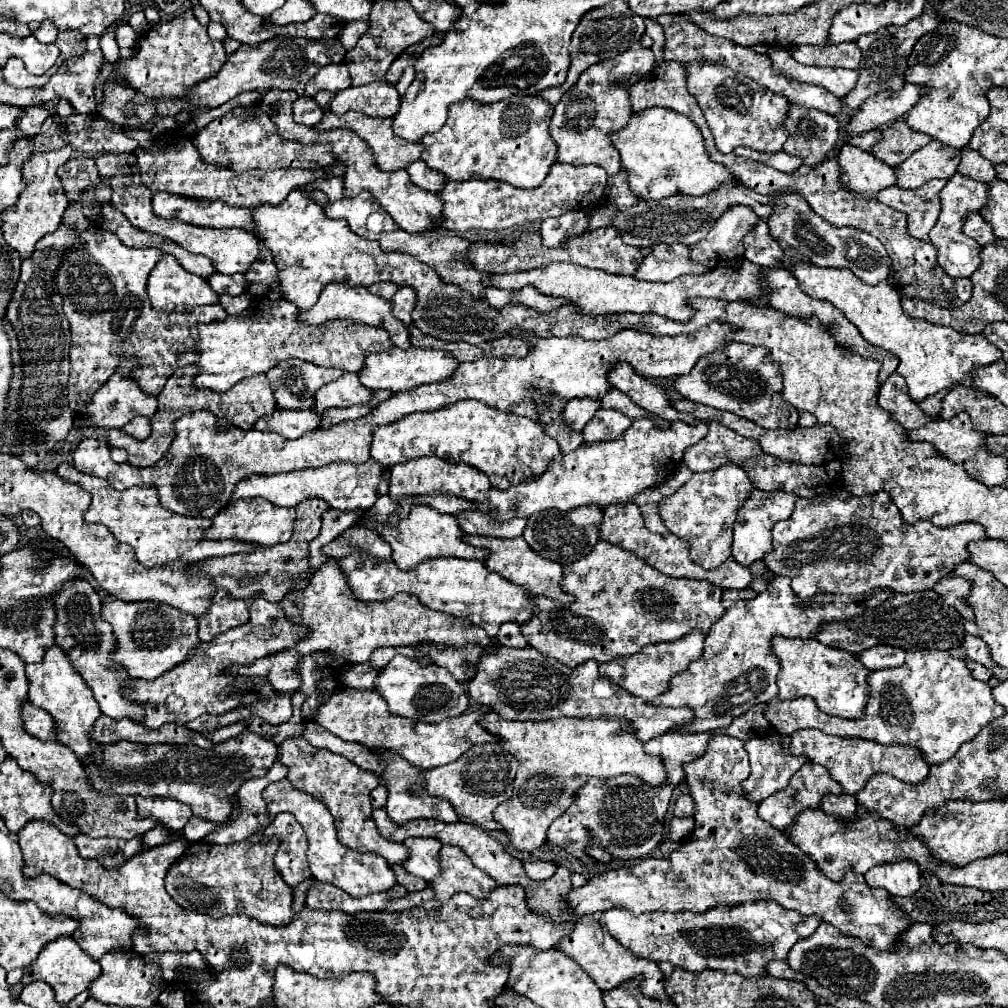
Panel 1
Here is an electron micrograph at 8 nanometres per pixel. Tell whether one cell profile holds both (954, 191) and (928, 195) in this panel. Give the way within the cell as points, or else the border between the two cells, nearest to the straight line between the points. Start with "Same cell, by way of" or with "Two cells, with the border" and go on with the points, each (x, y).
Two cells, with the border (930, 242), (930, 231), (932, 230), (932, 227), (936, 225), (941, 211), (940, 191), (942, 191), (942, 189), (946, 186), (947, 180)

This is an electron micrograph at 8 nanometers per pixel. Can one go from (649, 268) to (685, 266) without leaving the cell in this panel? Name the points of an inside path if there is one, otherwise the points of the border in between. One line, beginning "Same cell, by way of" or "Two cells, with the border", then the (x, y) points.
Same cell, by way of (665, 274)

